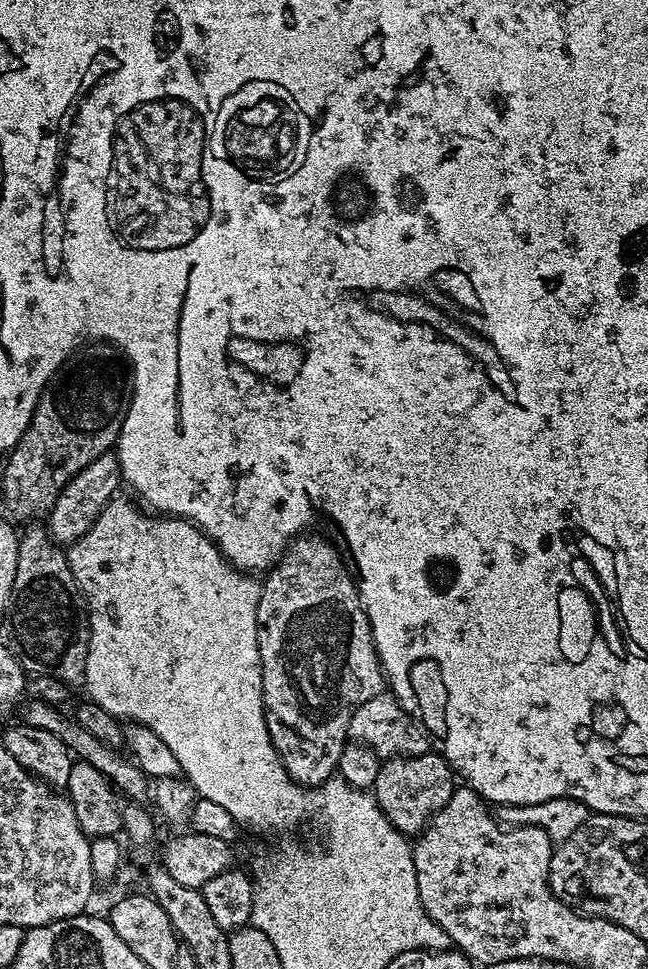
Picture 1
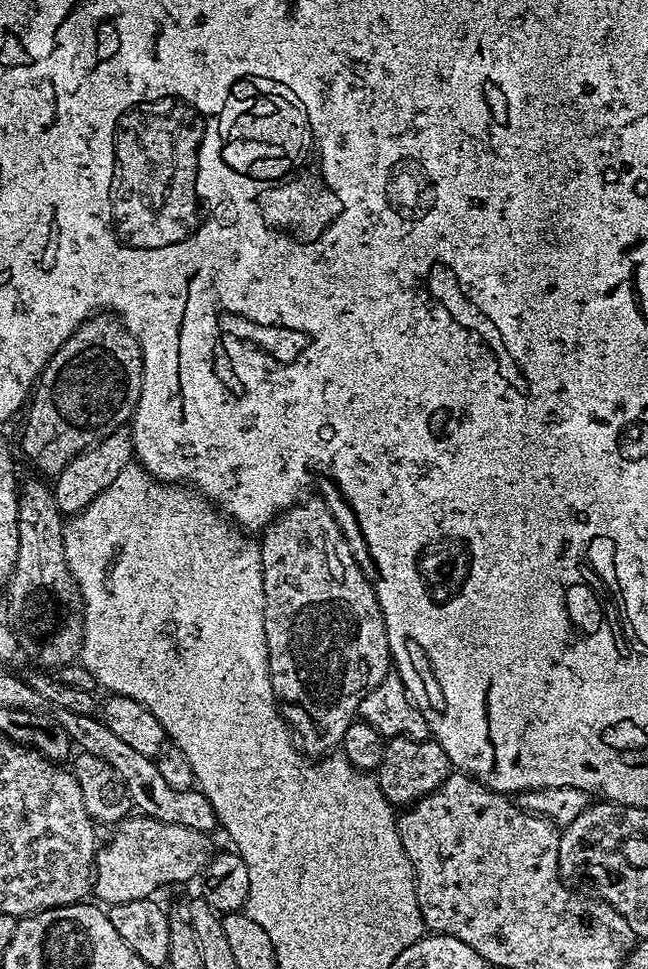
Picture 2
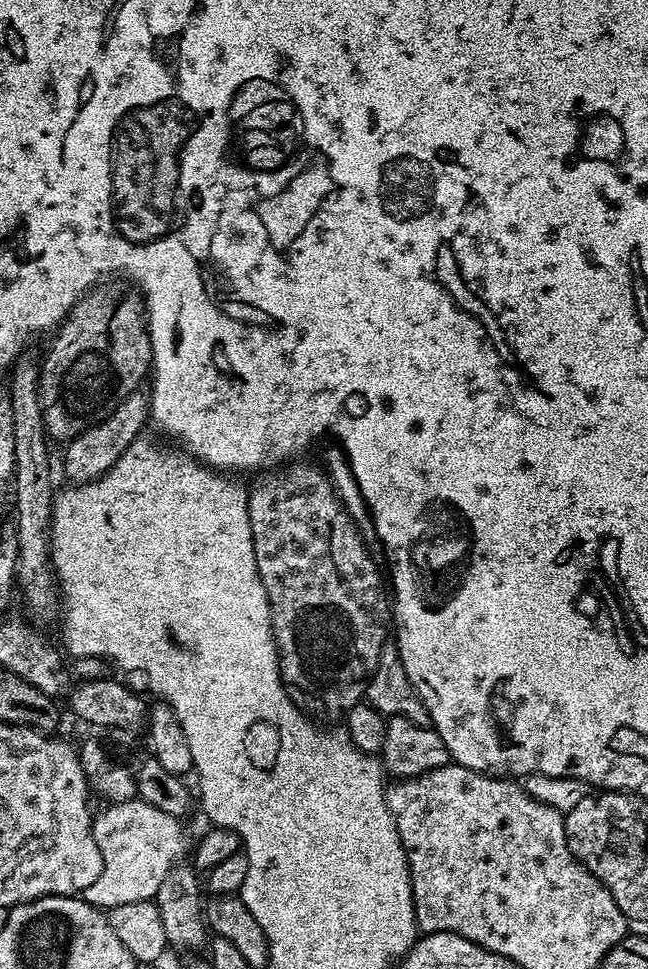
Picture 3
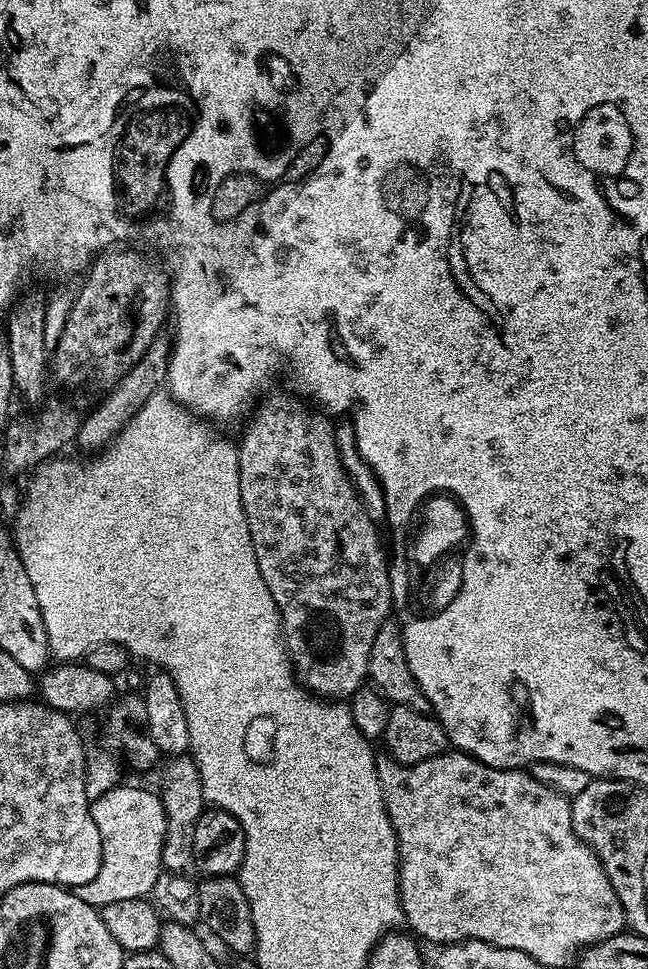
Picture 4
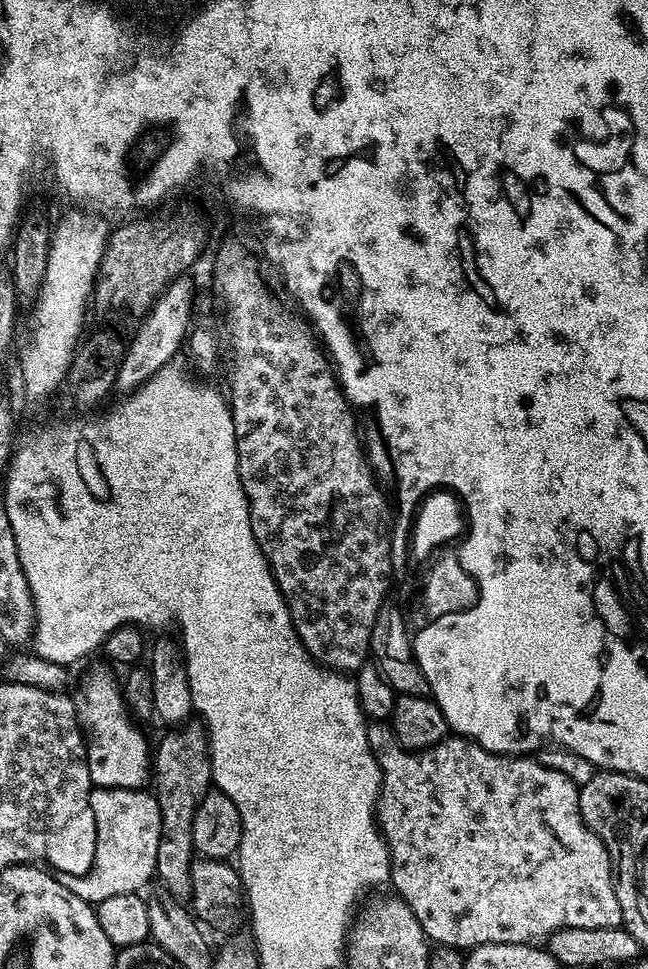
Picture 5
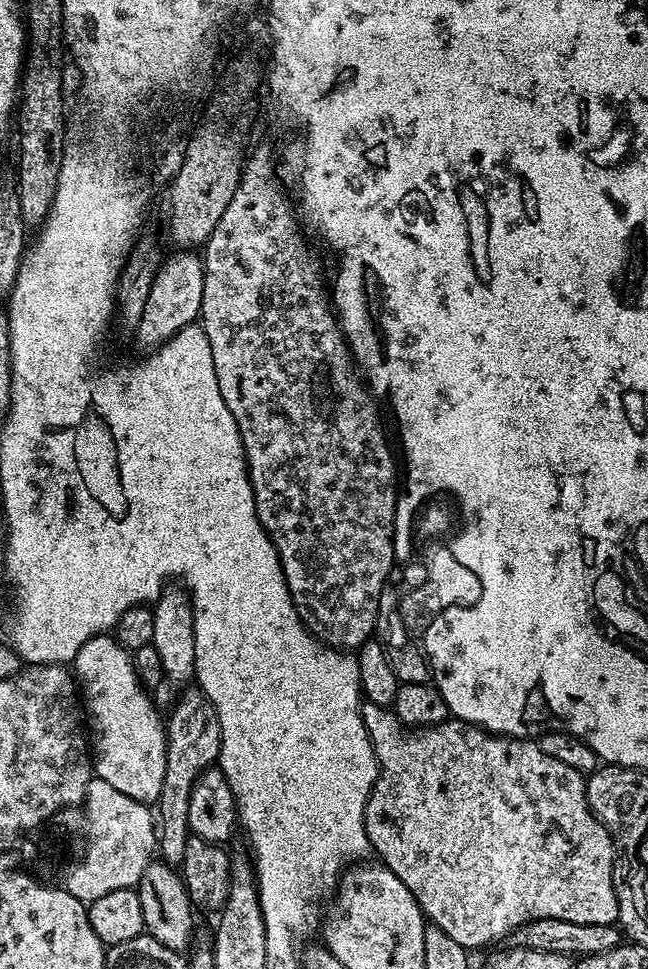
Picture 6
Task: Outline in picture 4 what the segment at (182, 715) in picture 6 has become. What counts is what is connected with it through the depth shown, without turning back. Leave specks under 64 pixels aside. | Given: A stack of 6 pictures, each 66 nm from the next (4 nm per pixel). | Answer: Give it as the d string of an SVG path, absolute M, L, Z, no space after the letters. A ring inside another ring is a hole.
M191 755L174 756L167 763L164 768L164 792L162 791L166 838L162 848L160 873L150 896L157 909L171 923L192 926L199 921L199 886L202 881L194 858L194 826L198 826L198 818L206 811L206 801L200 771Z

